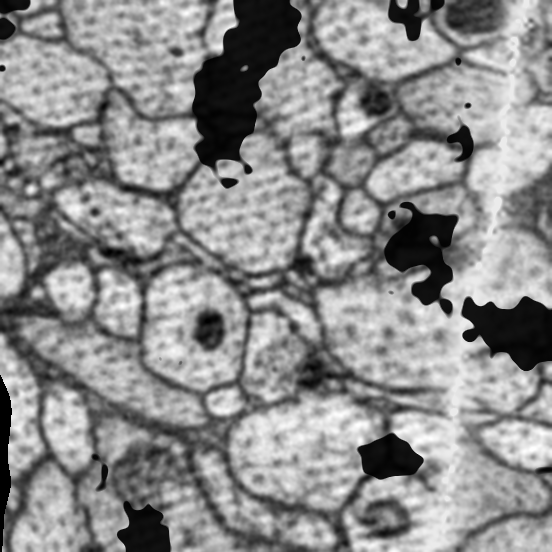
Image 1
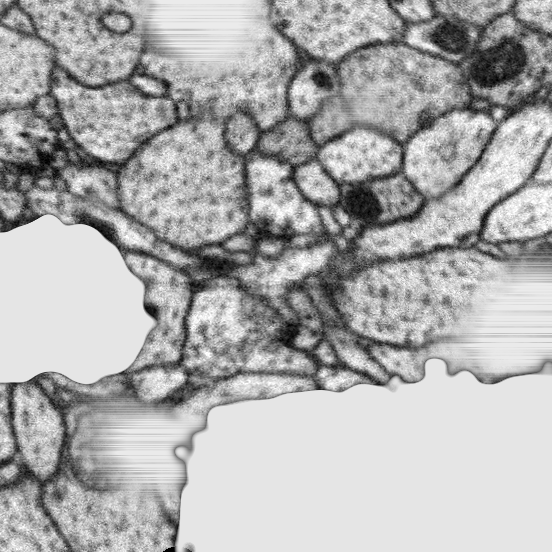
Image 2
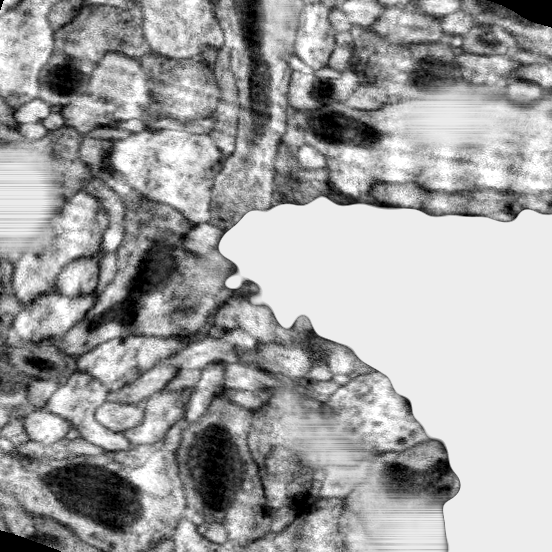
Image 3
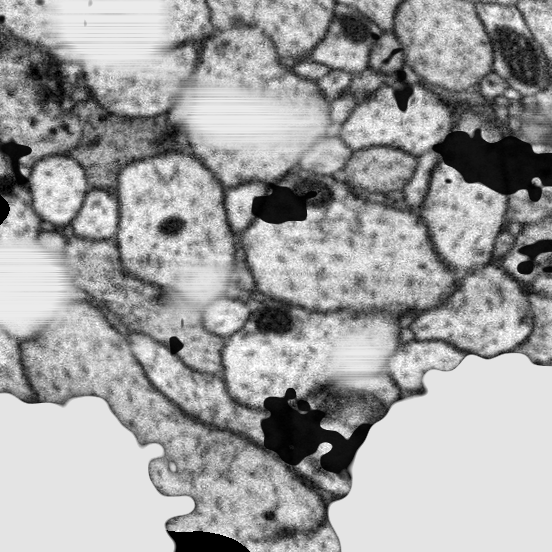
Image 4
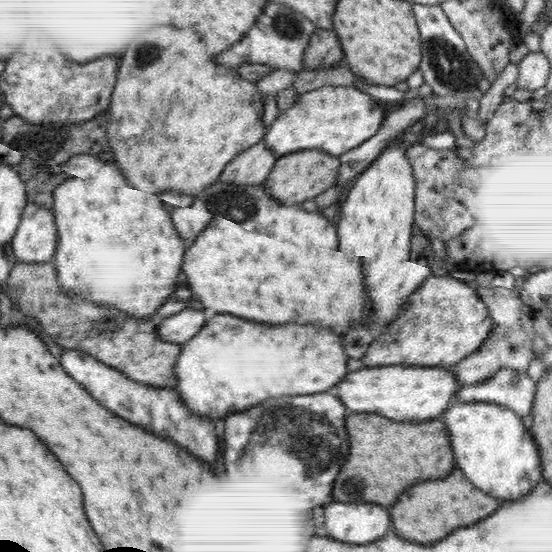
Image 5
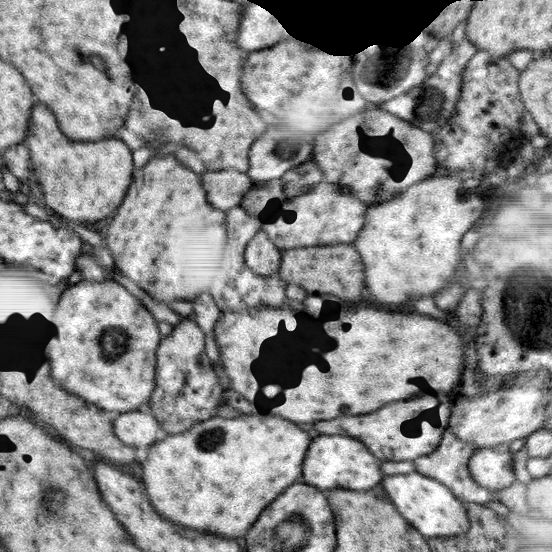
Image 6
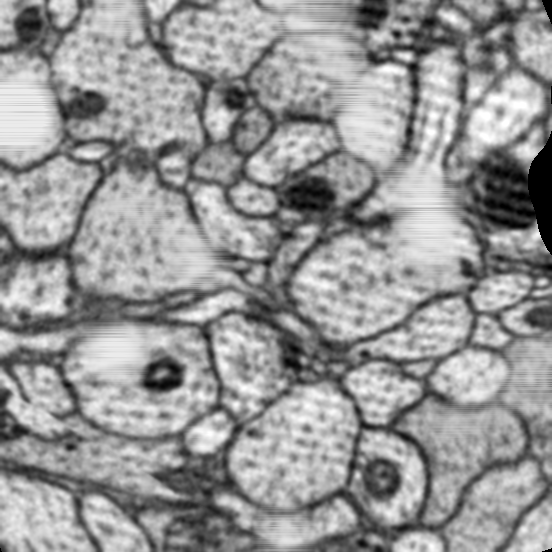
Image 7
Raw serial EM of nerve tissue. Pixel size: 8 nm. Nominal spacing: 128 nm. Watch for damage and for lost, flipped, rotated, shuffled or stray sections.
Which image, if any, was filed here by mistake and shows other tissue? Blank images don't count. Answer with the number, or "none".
3

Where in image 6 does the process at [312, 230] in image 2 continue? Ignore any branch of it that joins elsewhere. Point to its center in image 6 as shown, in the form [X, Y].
[236, 286]

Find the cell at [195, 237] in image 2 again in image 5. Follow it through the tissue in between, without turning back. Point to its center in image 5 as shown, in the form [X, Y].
[176, 123]

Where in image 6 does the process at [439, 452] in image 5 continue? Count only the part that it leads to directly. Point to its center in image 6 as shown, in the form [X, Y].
[370, 529]

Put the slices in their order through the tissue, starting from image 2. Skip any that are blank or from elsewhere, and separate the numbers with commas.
2, 7, 1, 6, 4, 5

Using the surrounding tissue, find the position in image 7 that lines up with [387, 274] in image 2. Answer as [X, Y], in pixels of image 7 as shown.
[357, 260]

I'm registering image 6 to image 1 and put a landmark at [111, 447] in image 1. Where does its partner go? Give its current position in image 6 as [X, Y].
[18, 467]

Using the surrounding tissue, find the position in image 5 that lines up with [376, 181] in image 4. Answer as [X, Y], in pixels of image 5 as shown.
[300, 187]

